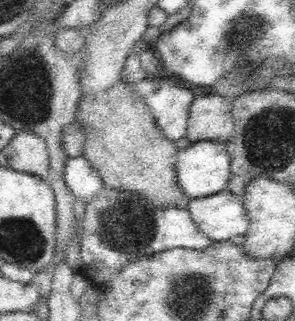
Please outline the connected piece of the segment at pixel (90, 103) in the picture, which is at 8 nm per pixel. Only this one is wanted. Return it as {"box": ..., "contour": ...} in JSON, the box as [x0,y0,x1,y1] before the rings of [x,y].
{"box":[75,79,191,208],"contour":[[[121,79],[106,91],[83,94],[77,105],[75,120],[81,123],[85,135],[82,156],[100,176],[104,186],[138,192],[152,200],[154,205],[187,208],[191,198],[178,187],[175,176],[178,150],[174,141],[162,135],[150,106],[138,95],[134,86]]]}

